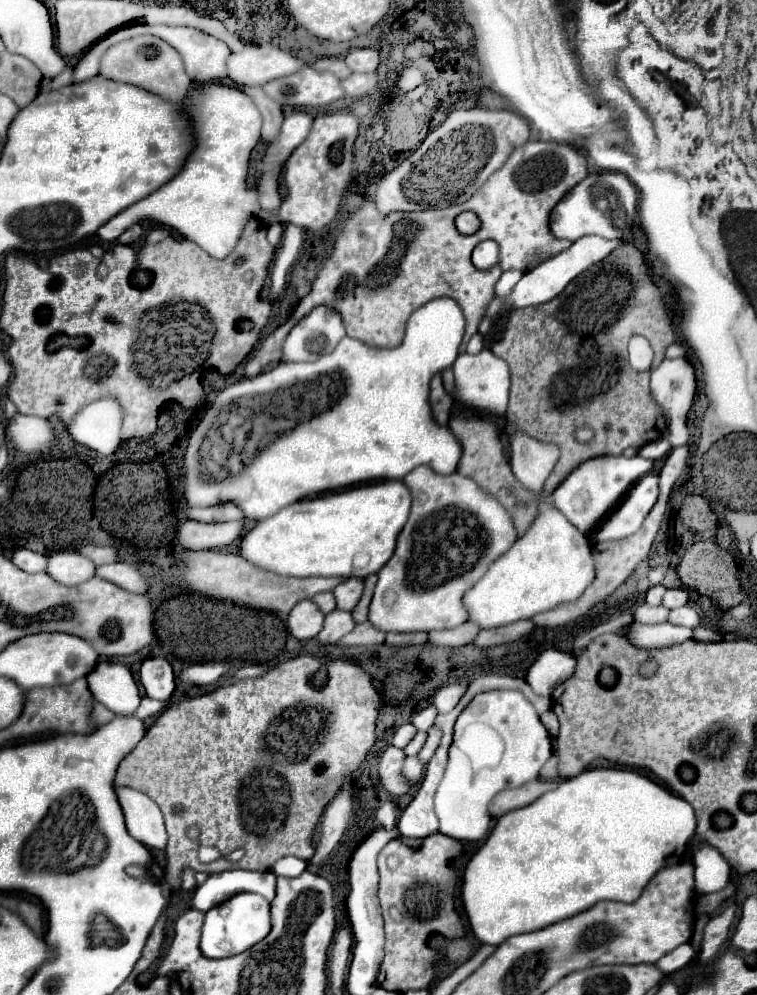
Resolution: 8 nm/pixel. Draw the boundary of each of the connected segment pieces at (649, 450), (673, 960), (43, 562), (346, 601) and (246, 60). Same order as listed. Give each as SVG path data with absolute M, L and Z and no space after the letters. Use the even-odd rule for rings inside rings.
M659 438L659 440L655 440L655 442L645 444L643 448L627 448L627 450L623 452L623 456L643 456L643 458L655 462L655 460L661 460L663 456L667 456L669 450L671 450L669 442L667 442L665 438Z
M690 942L682 944L672 952L669 952L667 956L663 956L657 964L659 968L665 972L665 974L671 974L679 968L683 968L688 965L695 956L695 951Z
M19 548L13 556L11 556L11 562L29 572L29 574L35 574L35 572L43 572L45 566L47 566L47 556L45 554L37 554L37 552L31 552L27 548Z
M349 578L347 582L339 584L333 594L335 594L335 602L337 602L337 610L347 610L351 612L355 608L355 604L359 602L363 592L363 582L359 578Z
M245 46L227 60L227 78L239 86L261 86L267 80L287 76L305 62L277 46Z

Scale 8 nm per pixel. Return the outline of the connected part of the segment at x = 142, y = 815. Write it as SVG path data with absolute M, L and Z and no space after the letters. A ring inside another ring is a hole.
M115 786L125 824L129 834L147 848L163 850L167 844L167 832L159 806L143 792L125 786Z

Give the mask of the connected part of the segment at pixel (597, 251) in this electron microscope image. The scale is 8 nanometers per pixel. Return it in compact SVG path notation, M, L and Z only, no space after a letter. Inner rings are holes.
M585 236L585 238L579 238L577 242L573 242L565 252L541 262L537 268L529 270L527 274L523 274L523 278L517 282L517 286L513 288L513 292L505 298L495 298L485 316L483 316L483 322L481 322L481 330L489 330L493 318L505 310L513 310L513 308L525 308L525 306L537 306L537 304L545 304L549 300L553 300L555 296L559 296L565 286L577 278L581 272L589 270L593 264L605 260L613 250L617 250L621 246L621 240L605 240L601 236Z

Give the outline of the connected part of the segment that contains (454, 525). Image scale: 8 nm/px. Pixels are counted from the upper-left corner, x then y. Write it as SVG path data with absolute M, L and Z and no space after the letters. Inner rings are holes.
M429 466L413 468L403 484L411 492L411 514L405 528L399 532L397 548L391 560L379 570L379 580L369 606L369 622L381 632L431 632L455 628L467 622L467 610L463 610L463 592L471 588L489 568L491 560L507 552L507 548L517 540L515 528L511 528L511 518L505 508L499 508L495 500L483 496L471 480L465 476L437 474Z

